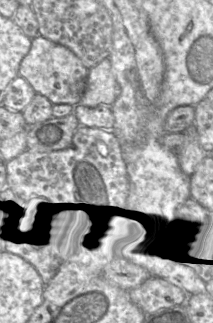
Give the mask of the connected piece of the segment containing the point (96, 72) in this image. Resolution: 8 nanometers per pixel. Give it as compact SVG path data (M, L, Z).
M104 58L89 69L86 87L79 103L87 107L99 104L111 106L117 96L118 84L112 73L110 60Z

